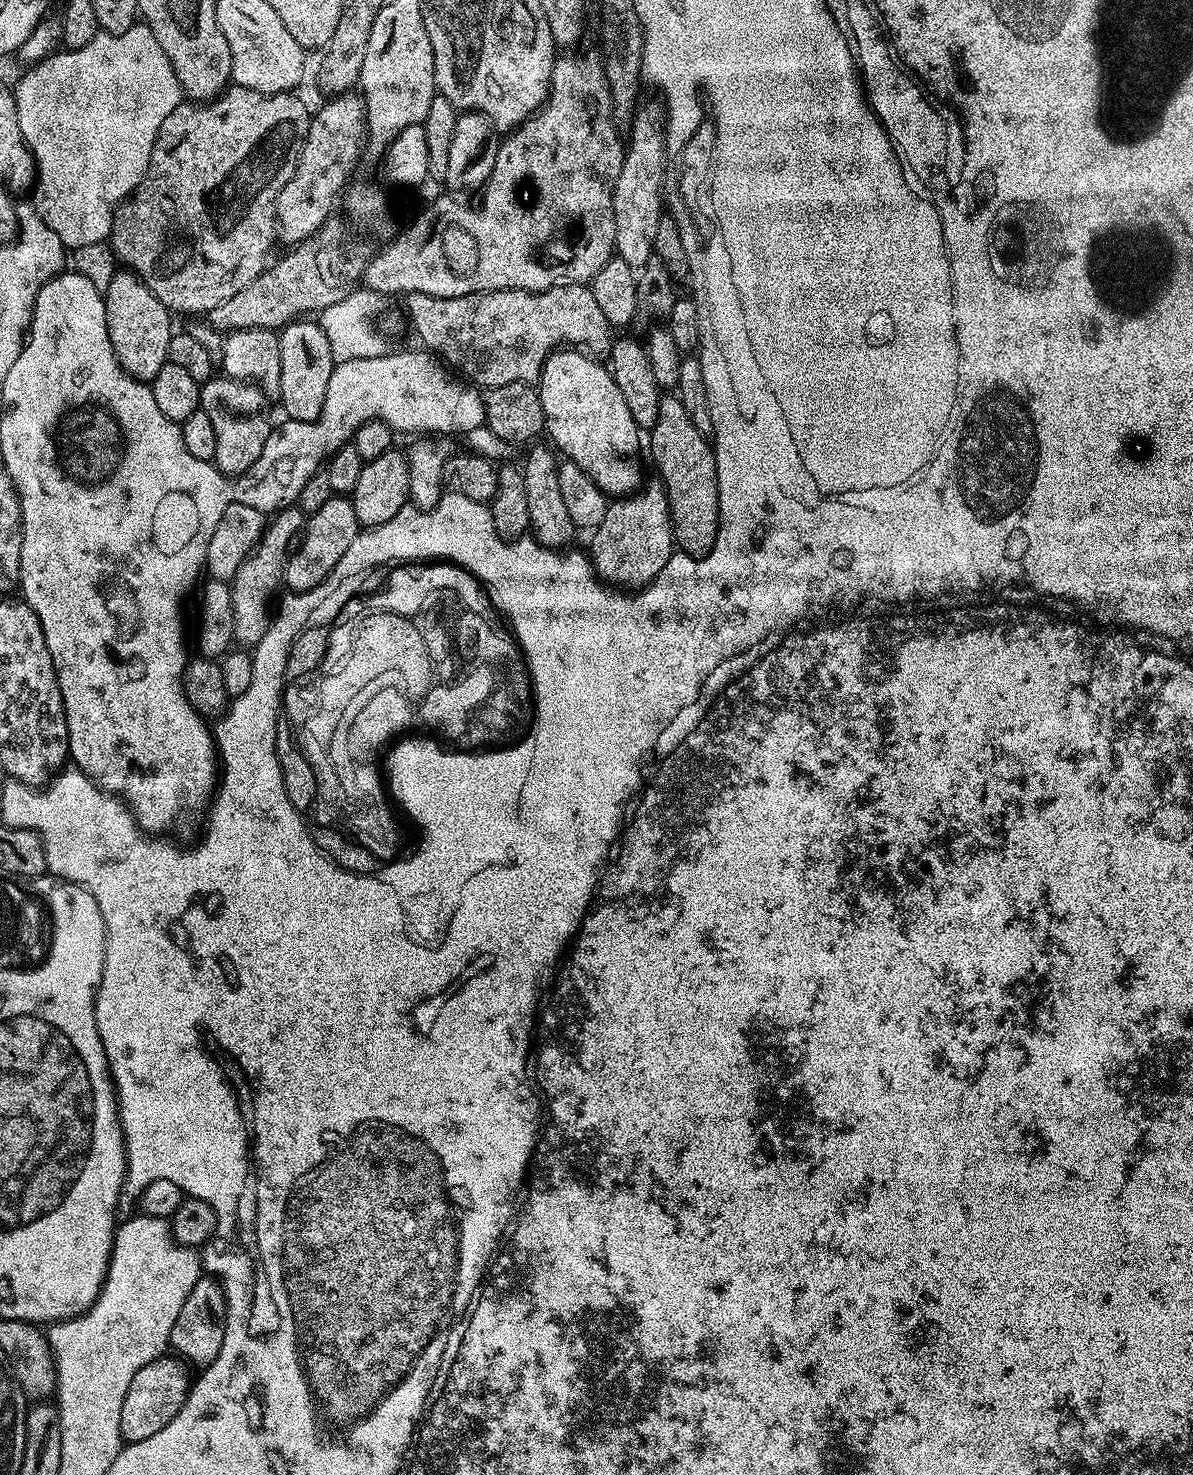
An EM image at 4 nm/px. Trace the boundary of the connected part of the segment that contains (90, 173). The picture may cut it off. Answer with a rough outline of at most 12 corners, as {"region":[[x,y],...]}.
{"region":[[147,24],[14,84],[30,203],[105,242],[182,103]]}

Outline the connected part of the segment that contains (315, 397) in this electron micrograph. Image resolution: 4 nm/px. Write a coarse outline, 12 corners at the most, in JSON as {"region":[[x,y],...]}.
{"region":[[319,322],[279,329],[278,403],[290,420],[319,418],[336,360]]}

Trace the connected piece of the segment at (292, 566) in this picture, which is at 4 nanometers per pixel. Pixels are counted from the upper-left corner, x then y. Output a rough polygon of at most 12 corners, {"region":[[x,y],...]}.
{"region":[[333,494],[307,517],[283,587],[309,592],[362,529],[351,499]]}

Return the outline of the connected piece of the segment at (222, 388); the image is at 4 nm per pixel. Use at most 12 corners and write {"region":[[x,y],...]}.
{"region":[[247,380],[203,381],[217,468],[240,476],[273,430]]}

